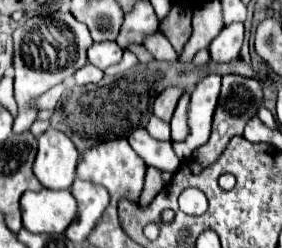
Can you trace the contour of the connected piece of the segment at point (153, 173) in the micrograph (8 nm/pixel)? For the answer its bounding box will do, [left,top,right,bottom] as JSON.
[139,168,163,204]

